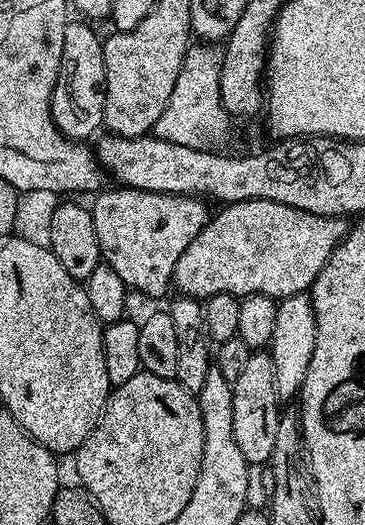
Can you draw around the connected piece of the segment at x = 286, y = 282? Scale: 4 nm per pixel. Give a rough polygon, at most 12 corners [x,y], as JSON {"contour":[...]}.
{"contour":[[250,199],[181,253],[180,296],[302,295],[346,218]]}

